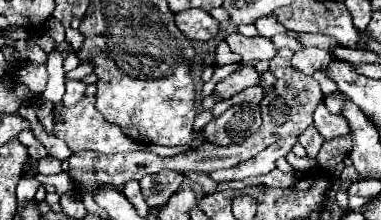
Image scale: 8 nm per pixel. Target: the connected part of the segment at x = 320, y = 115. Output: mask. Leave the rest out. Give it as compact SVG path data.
M323 103L317 105L317 109L315 109L315 125L317 125L317 129L321 131L321 135L323 135L327 141L349 133L347 119L345 119L343 115L333 115L333 113L329 113Z

